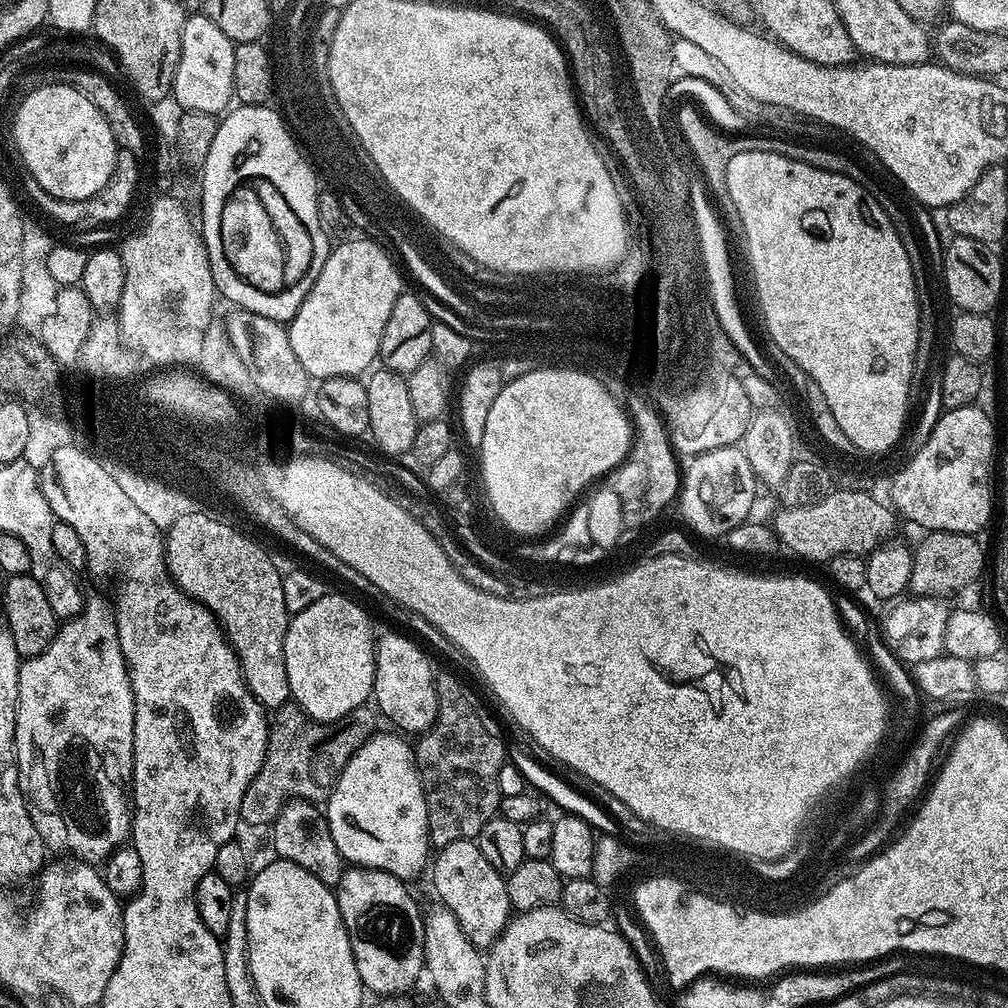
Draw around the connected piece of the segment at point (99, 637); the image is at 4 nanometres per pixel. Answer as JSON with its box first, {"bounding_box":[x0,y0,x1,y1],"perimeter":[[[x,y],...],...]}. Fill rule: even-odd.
{"bounding_box":[16,595,134,866],"perimeter":[[[89,595],[84,602],[84,611],[72,620],[63,621],[56,629],[54,642],[42,650],[42,654],[29,656],[21,663],[18,678],[18,702],[16,703],[16,765],[18,782],[28,807],[34,830],[44,840],[45,849],[69,852],[69,857],[87,865],[96,866],[104,862],[116,849],[125,847],[132,831],[132,809],[130,807],[130,781],[132,778],[132,751],[134,750],[134,694],[128,677],[128,667],[118,642],[118,626],[113,605],[100,596]]]}

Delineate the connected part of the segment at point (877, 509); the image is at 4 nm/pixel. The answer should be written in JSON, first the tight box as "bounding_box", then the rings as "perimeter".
{"bounding_box":[774,495,896,562],"perimeter":[[[836,495],[826,504],[808,504],[804,511],[777,511],[774,532],[781,545],[785,544],[796,556],[804,560],[827,562],[835,556],[863,556],[876,551],[895,528],[896,518],[891,512],[881,508],[880,503],[863,495]]]}

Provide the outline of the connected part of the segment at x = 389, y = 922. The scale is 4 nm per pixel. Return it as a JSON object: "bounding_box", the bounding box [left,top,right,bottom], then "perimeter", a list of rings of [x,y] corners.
{"bounding_box":[334,866,424,998],"perimeter":[[[348,866],[334,889],[338,910],[342,914],[342,922],[350,938],[354,962],[358,966],[358,974],[365,989],[369,993],[377,992],[375,995],[380,998],[407,993],[407,988],[414,987],[416,979],[424,972],[424,918],[422,908],[416,905],[416,900],[408,893],[408,888],[409,885],[405,881],[390,875],[389,872]]]}

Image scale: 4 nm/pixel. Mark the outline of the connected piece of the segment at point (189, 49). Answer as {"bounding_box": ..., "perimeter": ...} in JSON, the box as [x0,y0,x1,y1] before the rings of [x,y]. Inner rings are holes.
{"bounding_box":[171,14,235,117],"perimeter":[[[192,14],[185,19],[171,94],[171,99],[175,100],[180,109],[215,117],[233,103],[235,49],[233,40],[226,38],[226,34],[222,34],[222,30],[218,30],[218,26],[214,26],[208,16]]]}

